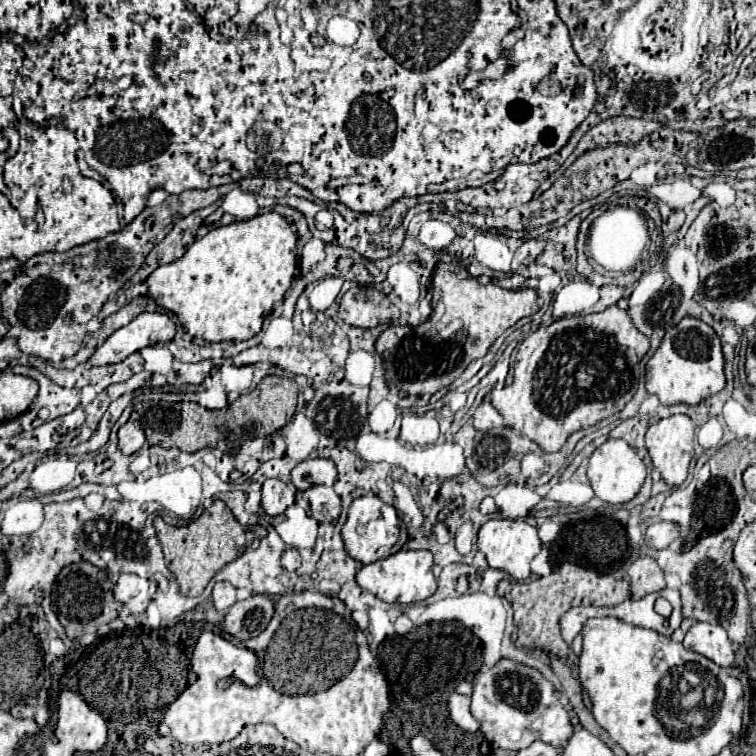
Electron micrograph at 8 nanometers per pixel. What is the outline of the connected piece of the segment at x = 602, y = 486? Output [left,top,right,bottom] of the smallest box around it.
[588,438,646,504]

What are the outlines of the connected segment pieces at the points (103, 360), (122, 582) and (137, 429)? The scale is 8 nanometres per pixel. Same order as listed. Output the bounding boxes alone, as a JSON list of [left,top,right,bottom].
[[88,312,176,366],[114,574,154,614],[118,420,144,454]]

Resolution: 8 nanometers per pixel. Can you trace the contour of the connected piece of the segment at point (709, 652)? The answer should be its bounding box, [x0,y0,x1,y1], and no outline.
[684,622,734,666]

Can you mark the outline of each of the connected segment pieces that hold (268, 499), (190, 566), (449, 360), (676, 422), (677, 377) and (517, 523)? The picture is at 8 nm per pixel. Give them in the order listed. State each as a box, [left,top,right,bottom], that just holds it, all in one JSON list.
[[262,478,294,516],[154,500,253,596],[376,264,539,394],[646,414,696,488],[646,316,726,404],[478,520,542,580]]

